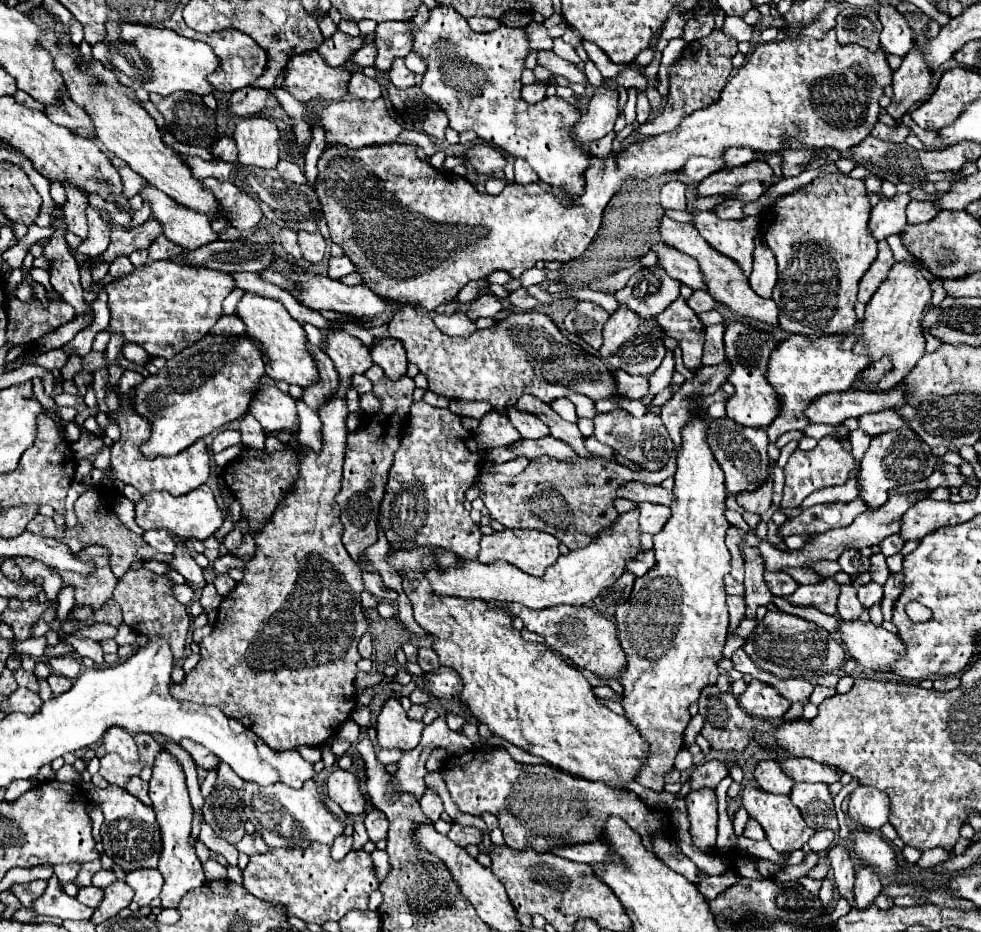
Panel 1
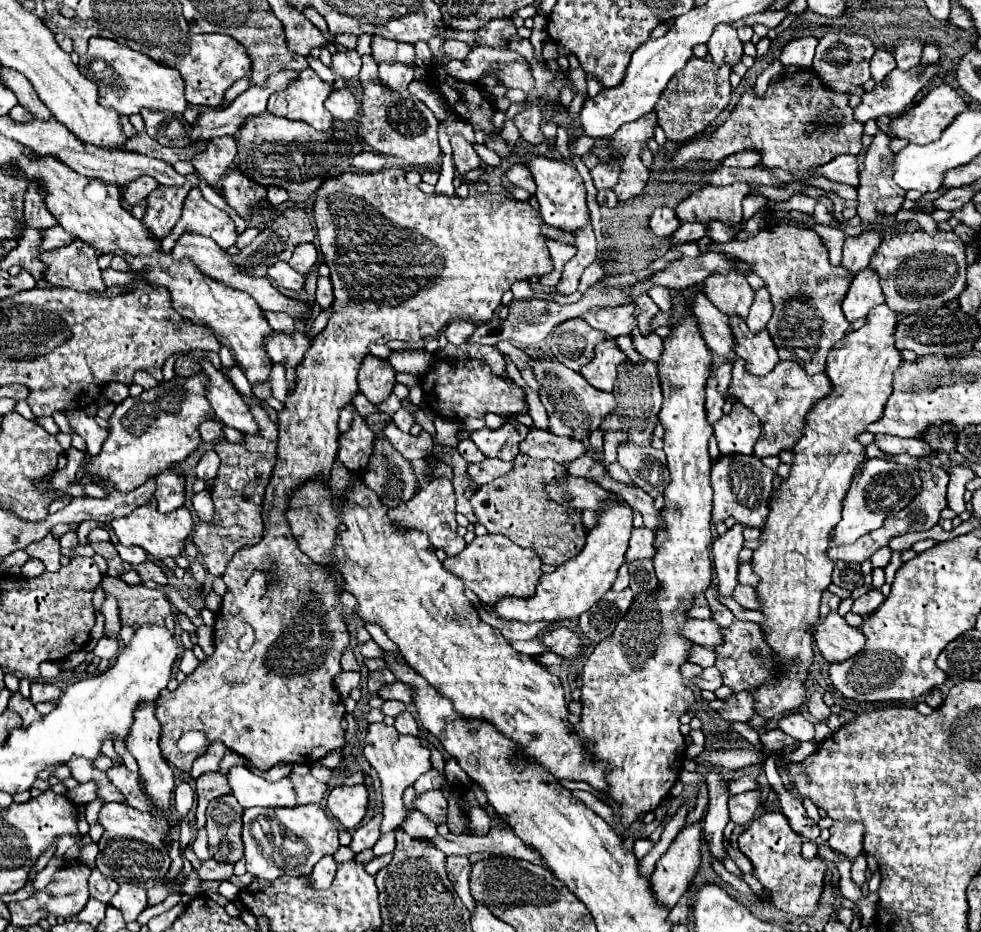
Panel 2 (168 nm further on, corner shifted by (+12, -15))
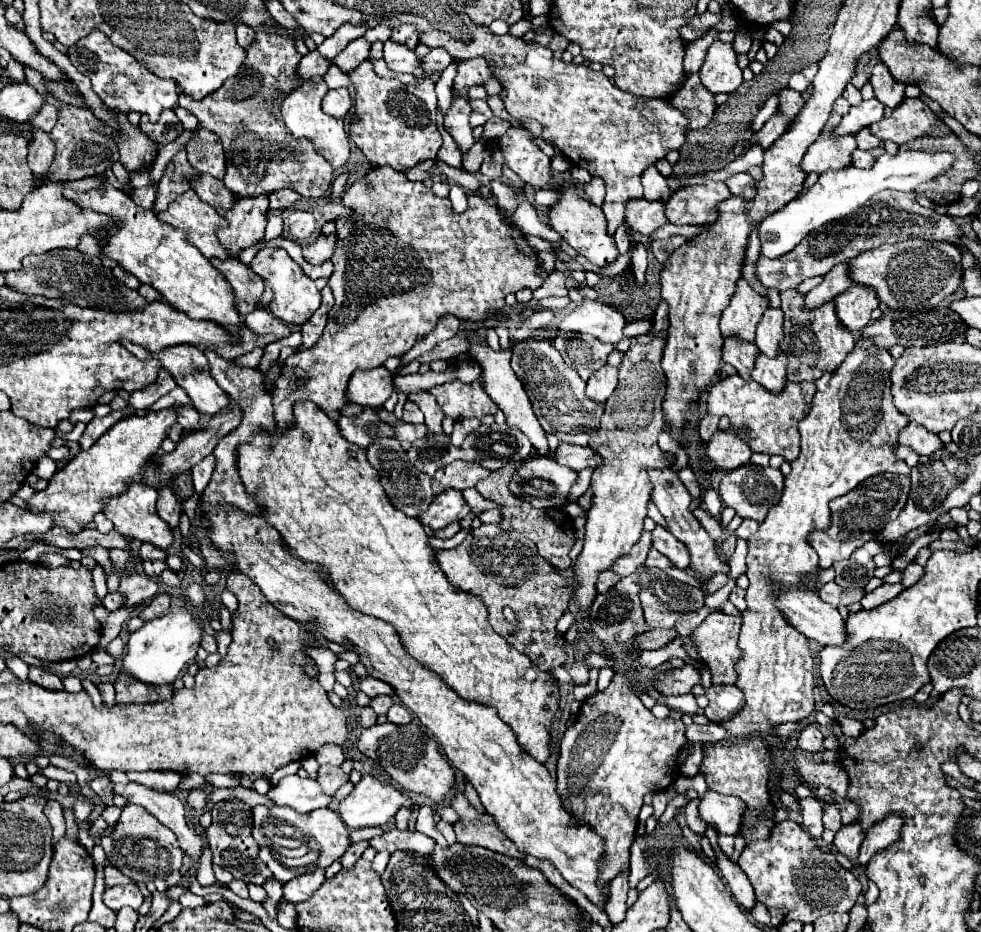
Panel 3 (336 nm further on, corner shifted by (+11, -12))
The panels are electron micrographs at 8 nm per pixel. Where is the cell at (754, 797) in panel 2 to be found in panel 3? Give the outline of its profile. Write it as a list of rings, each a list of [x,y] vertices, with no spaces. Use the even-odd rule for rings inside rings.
[[[706,791],[698,803],[700,819],[706,825],[716,827],[716,831],[724,835],[738,833],[744,811],[746,811],[746,805],[738,797],[720,795],[716,791]]]

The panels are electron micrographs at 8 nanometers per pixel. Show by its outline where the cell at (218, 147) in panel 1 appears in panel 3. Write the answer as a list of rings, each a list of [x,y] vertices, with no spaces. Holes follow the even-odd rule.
[[[200,129],[190,143],[186,143],[188,161],[198,173],[208,173],[216,179],[222,179],[226,173],[226,157],[222,151],[220,137]]]

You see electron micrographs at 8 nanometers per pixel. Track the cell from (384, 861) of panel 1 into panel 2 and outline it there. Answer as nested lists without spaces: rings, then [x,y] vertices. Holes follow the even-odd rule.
[[[385,854],[385,856],[381,856],[381,858],[373,858],[369,864],[365,864],[365,870],[369,872],[369,874],[377,874],[383,866],[387,866],[391,862],[391,854]]]

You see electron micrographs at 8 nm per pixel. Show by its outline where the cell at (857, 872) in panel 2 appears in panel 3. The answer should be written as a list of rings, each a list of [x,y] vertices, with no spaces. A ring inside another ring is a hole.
[[[892,813],[890,817],[876,821],[874,827],[866,833],[866,839],[860,847],[858,855],[860,865],[866,865],[874,853],[894,845],[894,841],[898,841],[900,837],[900,829],[902,829],[902,813]]]

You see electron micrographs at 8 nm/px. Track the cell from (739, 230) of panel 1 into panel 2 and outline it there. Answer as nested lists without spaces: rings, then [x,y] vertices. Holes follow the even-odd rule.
[[[727,272],[727,274],[713,274],[707,276],[701,284],[705,296],[725,314],[737,314],[747,318],[747,310],[753,302],[755,290],[747,284],[741,272]]]

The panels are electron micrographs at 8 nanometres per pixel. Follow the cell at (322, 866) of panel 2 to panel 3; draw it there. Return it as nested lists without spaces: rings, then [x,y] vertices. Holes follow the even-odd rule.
[[[316,869],[312,873],[306,873],[306,875],[300,875],[288,883],[284,883],[284,899],[288,903],[300,903],[300,901],[306,901],[310,899],[318,889],[320,885],[324,883],[324,869]]]

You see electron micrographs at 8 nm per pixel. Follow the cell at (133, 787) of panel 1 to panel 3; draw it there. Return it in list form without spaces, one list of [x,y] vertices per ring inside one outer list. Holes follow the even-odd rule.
[[[98,775],[94,781],[90,781],[90,787],[92,787],[92,791],[96,793],[96,795],[100,795],[105,805],[113,806],[113,797],[114,797],[114,783],[108,779],[108,777],[104,777],[104,775]]]

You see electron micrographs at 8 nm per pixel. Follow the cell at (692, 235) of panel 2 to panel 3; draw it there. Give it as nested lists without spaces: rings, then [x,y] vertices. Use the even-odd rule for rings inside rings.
[[[668,237],[668,239],[662,239],[662,241],[652,241],[652,253],[654,253],[654,257],[656,257],[660,263],[664,263],[664,261],[668,259],[668,255],[670,255],[674,249],[682,247],[686,241],[688,241],[686,237]]]

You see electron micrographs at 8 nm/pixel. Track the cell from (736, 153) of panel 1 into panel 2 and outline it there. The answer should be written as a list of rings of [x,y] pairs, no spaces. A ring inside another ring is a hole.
[[[745,150],[745,152],[737,152],[733,156],[727,156],[721,164],[723,166],[733,166],[733,168],[751,168],[757,166],[761,160],[757,150]]]

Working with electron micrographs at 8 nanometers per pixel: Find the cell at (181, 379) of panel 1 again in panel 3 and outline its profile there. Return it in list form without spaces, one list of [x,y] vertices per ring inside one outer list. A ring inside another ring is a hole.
[[[174,407],[152,413],[146,417],[126,417],[118,421],[110,431],[106,431],[88,451],[80,451],[72,457],[66,467],[58,469],[50,479],[48,487],[40,493],[34,493],[26,505],[32,513],[52,513],[54,525],[66,529],[68,533],[80,533],[94,515],[102,511],[104,499],[118,497],[126,489],[126,481],[134,479],[140,467],[160,449],[160,443],[166,439],[166,429],[176,423]]]

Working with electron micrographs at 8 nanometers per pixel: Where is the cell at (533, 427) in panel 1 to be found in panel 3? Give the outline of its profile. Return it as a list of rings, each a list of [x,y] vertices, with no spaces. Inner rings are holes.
[[[560,443],[560,447],[556,449],[556,461],[574,471],[582,471],[586,467],[596,469],[598,465],[602,465],[602,457],[598,457],[598,453],[594,453],[590,447],[578,447],[568,443]]]

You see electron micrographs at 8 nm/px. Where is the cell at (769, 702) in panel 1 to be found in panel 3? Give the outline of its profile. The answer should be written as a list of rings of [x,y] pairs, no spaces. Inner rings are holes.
[[[712,685],[706,689],[706,697],[710,703],[704,709],[704,715],[712,721],[728,721],[744,705],[744,693],[736,685]]]

